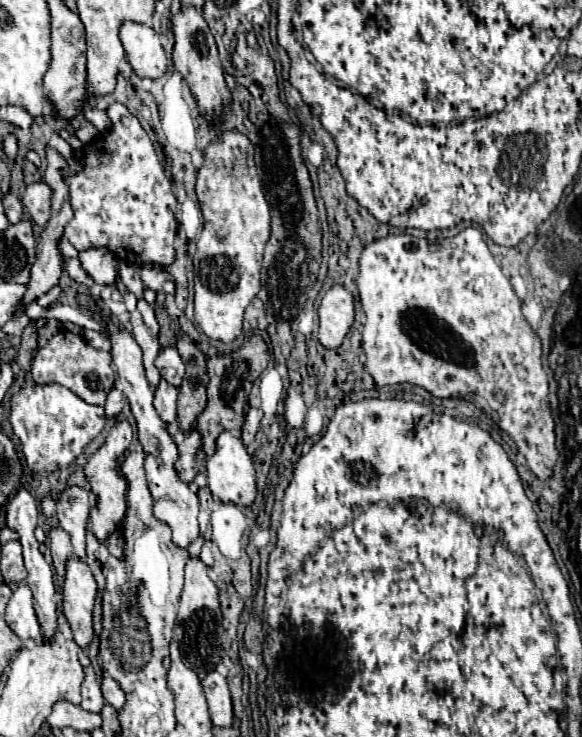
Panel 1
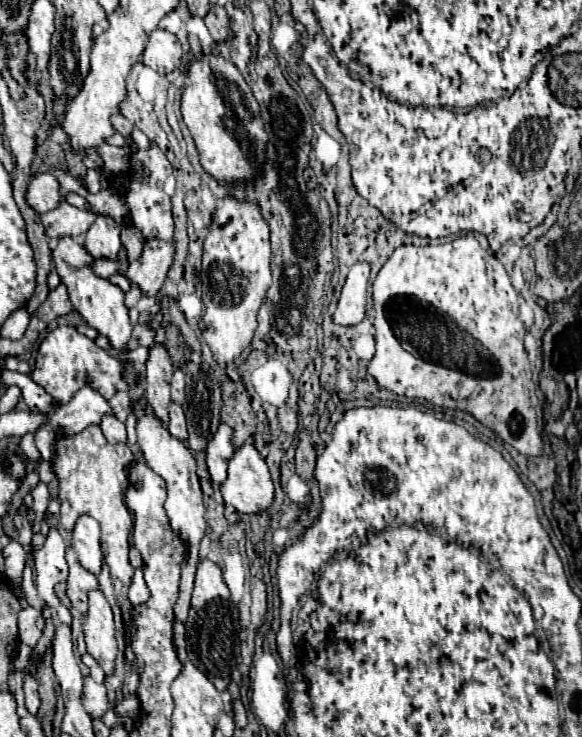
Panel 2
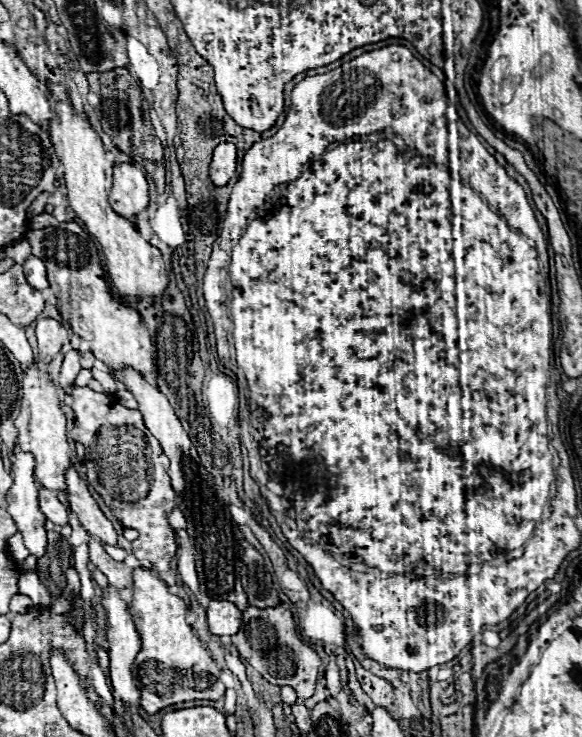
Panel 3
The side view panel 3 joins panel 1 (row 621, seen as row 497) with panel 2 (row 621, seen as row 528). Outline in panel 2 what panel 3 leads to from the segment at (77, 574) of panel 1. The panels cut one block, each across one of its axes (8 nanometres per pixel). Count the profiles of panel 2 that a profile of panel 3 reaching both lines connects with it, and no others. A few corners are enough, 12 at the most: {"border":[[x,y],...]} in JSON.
{"border":[[90,592],[84,636],[106,676],[114,674],[118,644],[110,604]]}

